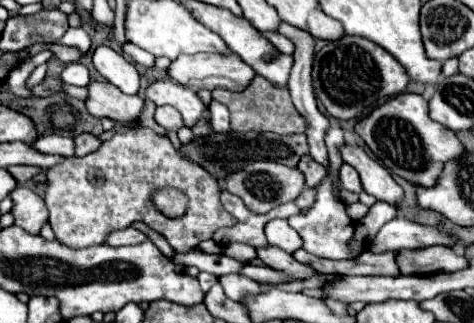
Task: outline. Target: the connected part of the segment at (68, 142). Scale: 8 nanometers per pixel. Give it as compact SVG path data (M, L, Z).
M49 134L49 136L39 136L31 148L35 148L37 152L43 154L57 154L57 156L73 156L75 154L75 146L73 146L73 138L67 136L59 136L59 134Z

